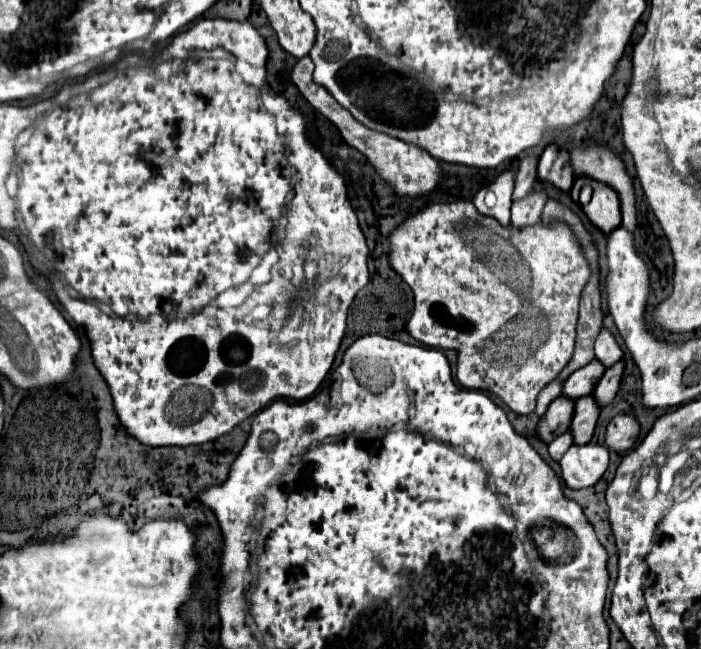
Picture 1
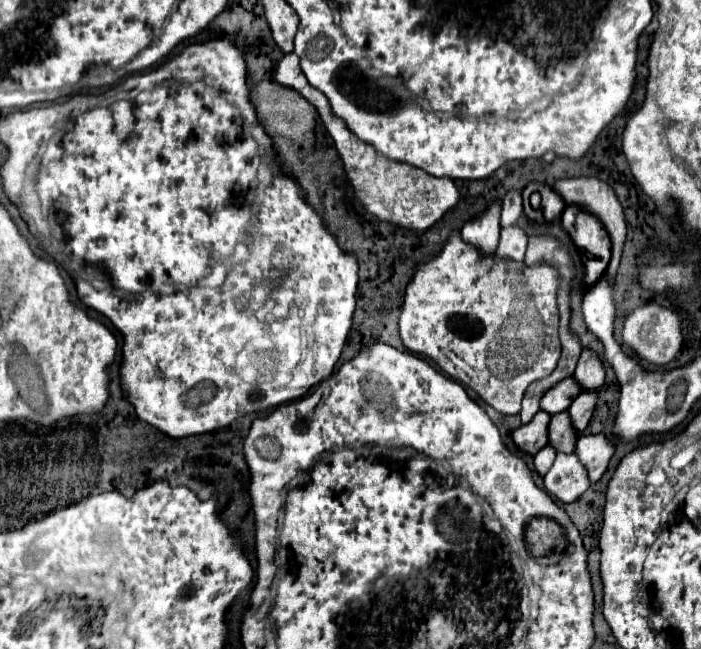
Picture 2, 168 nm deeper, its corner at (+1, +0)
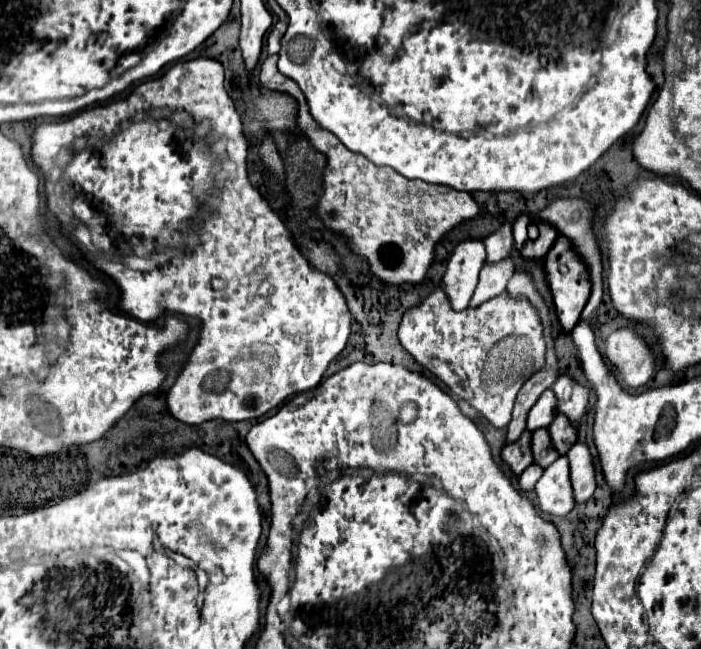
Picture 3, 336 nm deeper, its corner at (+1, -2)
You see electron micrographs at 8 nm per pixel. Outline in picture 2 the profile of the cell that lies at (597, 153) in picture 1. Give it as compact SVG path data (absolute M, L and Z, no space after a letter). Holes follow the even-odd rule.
M566 178L566 180L558 180L554 186L554 192L560 194L564 198L564 204L568 206L578 206L578 208L584 208L584 212L596 216L604 230L608 232L608 238L612 242L612 260L608 264L608 282L614 280L616 276L616 268L618 268L618 262L620 262L620 254L622 254L622 246L624 246L624 240L626 240L626 220L624 220L624 214L622 214L622 206L614 194L614 190L610 186L606 186L604 182L600 182L598 178Z

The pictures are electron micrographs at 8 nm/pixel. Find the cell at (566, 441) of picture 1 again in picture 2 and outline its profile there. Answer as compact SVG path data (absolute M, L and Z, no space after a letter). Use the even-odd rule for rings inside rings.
M550 446L542 448L542 450L534 456L534 468L536 468L536 472L538 472L540 476L544 476L544 474L550 470L554 458L556 458L556 450L554 450L554 448L550 448Z

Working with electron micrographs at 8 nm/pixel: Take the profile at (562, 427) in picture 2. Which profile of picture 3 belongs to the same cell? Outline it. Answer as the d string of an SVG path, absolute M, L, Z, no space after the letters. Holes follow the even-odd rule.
M540 428L532 434L532 452L534 452L534 462L538 462L542 468L550 466L554 460L560 458L560 454L552 444L548 428Z

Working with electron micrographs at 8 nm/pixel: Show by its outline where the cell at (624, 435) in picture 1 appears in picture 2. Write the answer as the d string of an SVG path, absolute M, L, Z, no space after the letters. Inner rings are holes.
M604 434L580 436L578 442L576 442L576 452L574 454L588 468L588 476L594 484L602 478L612 454L614 454L614 444Z

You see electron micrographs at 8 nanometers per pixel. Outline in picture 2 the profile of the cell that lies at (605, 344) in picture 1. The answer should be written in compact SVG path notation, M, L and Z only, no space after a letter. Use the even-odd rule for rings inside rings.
M582 350L572 376L584 392L598 390L604 384L604 366L596 358L596 354L592 354L590 350Z

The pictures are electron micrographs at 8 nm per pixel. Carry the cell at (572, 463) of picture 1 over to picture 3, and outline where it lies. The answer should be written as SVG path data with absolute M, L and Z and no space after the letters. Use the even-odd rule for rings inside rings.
M560 456L556 462L552 462L544 470L544 476L536 482L534 490L538 496L540 510L554 516L566 516L576 506L568 458Z

